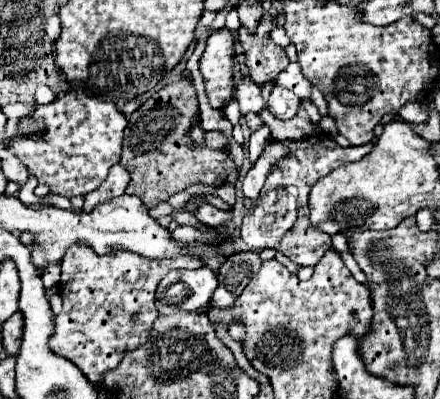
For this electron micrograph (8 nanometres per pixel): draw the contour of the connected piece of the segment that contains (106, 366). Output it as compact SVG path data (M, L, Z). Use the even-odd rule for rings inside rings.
M78 243L66 251L60 265L62 265L62 279L58 283L58 291L60 297L64 299L64 307L56 315L56 333L50 337L50 349L70 359L90 379L90 383L98 383L104 371L118 367L126 351L132 351L134 347L146 343L146 339L150 337L152 323L158 317L158 311L154 307L154 293L160 279L172 269L180 269L180 267L198 269L204 263L200 257L194 255L178 255L172 259L146 259L130 251L118 251L102 257L96 255L90 247Z

